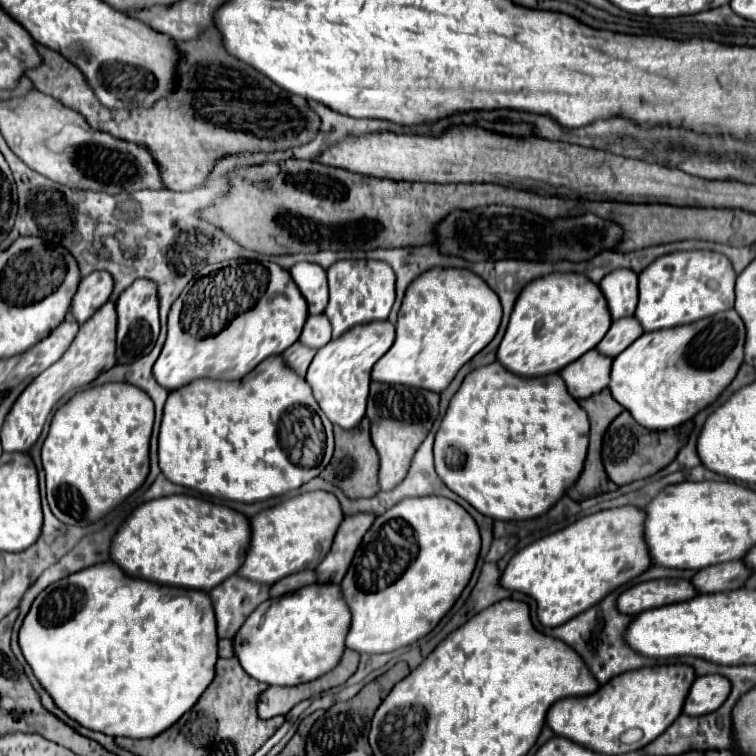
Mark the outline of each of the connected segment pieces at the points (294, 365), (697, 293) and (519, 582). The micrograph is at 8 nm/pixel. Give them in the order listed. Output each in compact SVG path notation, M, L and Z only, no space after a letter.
M295 342L295 344L289 346L289 350L285 350L285 354L281 354L281 356L283 356L285 364L287 364L291 370L297 372L299 378L305 378L305 372L307 372L307 368L309 368L313 356L315 356L315 350L305 348L303 344Z
M709 250L665 254L639 274L639 304L635 318L643 326L643 332L691 324L717 312L731 310L735 302L733 288L735 272L723 254Z
M635 506L585 516L519 550L501 574L499 586L531 596L537 602L537 618L545 628L561 626L585 608L601 602L611 590L643 574L649 566L659 565L651 562L643 540L643 520L643 510Z

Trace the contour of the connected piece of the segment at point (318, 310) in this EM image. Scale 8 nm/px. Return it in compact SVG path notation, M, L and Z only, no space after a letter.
M299 262L289 270L297 288L309 304L309 314L323 314L327 306L327 276L319 264Z

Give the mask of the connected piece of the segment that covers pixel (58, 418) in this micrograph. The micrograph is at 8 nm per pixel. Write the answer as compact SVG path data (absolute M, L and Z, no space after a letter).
M113 382L77 392L55 412L41 450L51 512L63 524L85 526L121 504L149 474L151 430L153 402L137 386Z

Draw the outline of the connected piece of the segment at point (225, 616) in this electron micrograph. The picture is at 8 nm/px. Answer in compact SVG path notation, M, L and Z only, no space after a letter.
M231 576L215 586L209 596L215 608L219 638L233 638L245 618L269 598L269 586Z

